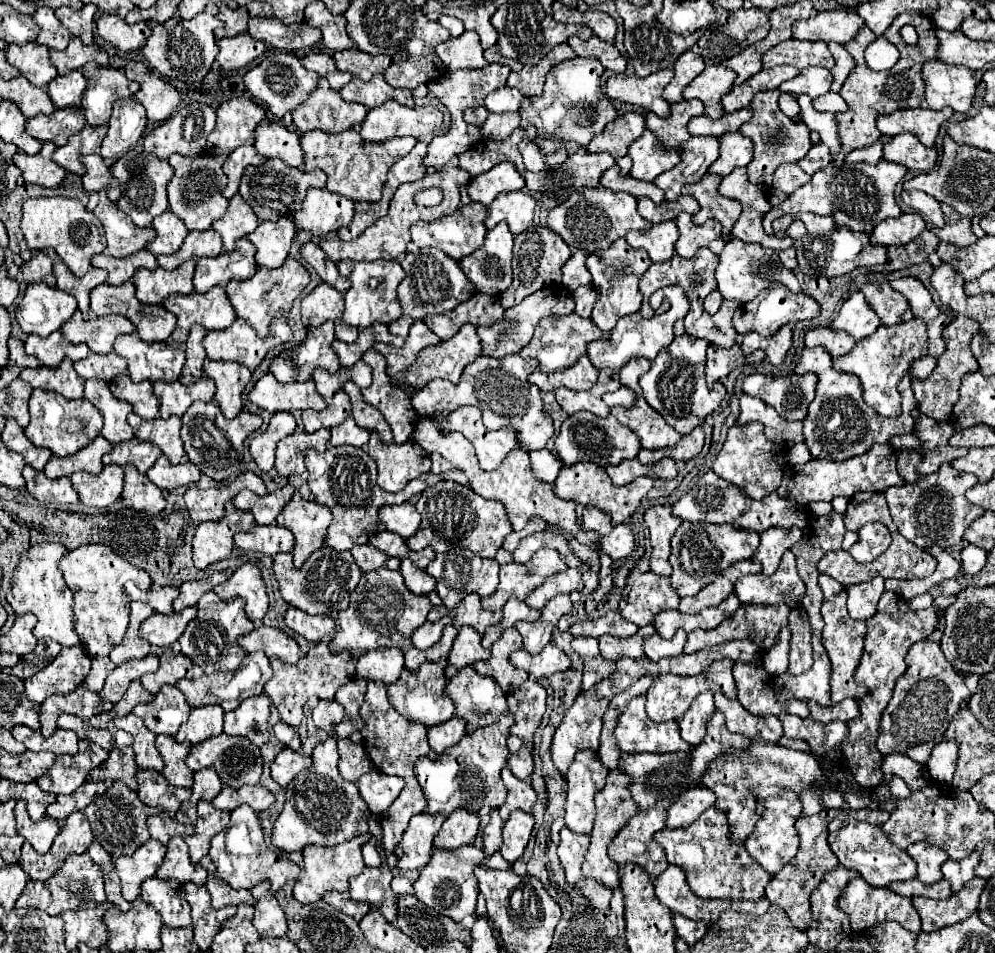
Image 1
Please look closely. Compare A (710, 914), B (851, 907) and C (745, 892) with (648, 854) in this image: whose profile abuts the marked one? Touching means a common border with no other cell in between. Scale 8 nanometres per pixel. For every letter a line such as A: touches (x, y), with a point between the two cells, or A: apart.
A: touches (662, 872)
B: apart
C: touches (659, 845)

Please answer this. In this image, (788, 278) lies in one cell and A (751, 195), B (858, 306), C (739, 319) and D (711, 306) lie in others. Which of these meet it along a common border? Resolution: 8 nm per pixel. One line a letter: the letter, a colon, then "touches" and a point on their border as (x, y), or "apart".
A: touches (756, 243)
B: apart
C: touches (769, 287)
D: touches (721, 293)

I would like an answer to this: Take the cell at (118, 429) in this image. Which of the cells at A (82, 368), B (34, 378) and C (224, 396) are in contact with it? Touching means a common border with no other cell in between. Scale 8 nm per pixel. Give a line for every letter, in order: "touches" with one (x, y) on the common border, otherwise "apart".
A: touches (98, 379)
B: touches (83, 388)
C: apart

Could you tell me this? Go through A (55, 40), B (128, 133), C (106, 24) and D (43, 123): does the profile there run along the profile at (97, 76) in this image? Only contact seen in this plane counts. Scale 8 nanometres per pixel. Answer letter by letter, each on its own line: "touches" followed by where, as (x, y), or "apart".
A: apart
B: touches (112, 106)
C: apart
D: touches (84, 115)

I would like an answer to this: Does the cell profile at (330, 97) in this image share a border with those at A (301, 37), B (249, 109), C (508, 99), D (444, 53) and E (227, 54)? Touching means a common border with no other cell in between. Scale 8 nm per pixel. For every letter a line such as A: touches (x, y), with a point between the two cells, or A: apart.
A: apart
B: apart
C: apart
D: apart
E: apart

